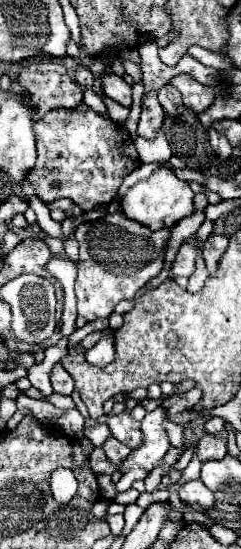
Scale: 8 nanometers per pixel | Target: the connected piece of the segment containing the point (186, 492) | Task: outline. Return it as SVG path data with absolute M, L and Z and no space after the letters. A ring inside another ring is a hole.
M200 479L185 483L179 490L179 496L184 503L188 503L192 507L198 507L198 509L216 509L214 495L210 493L207 487L204 487L204 483Z

